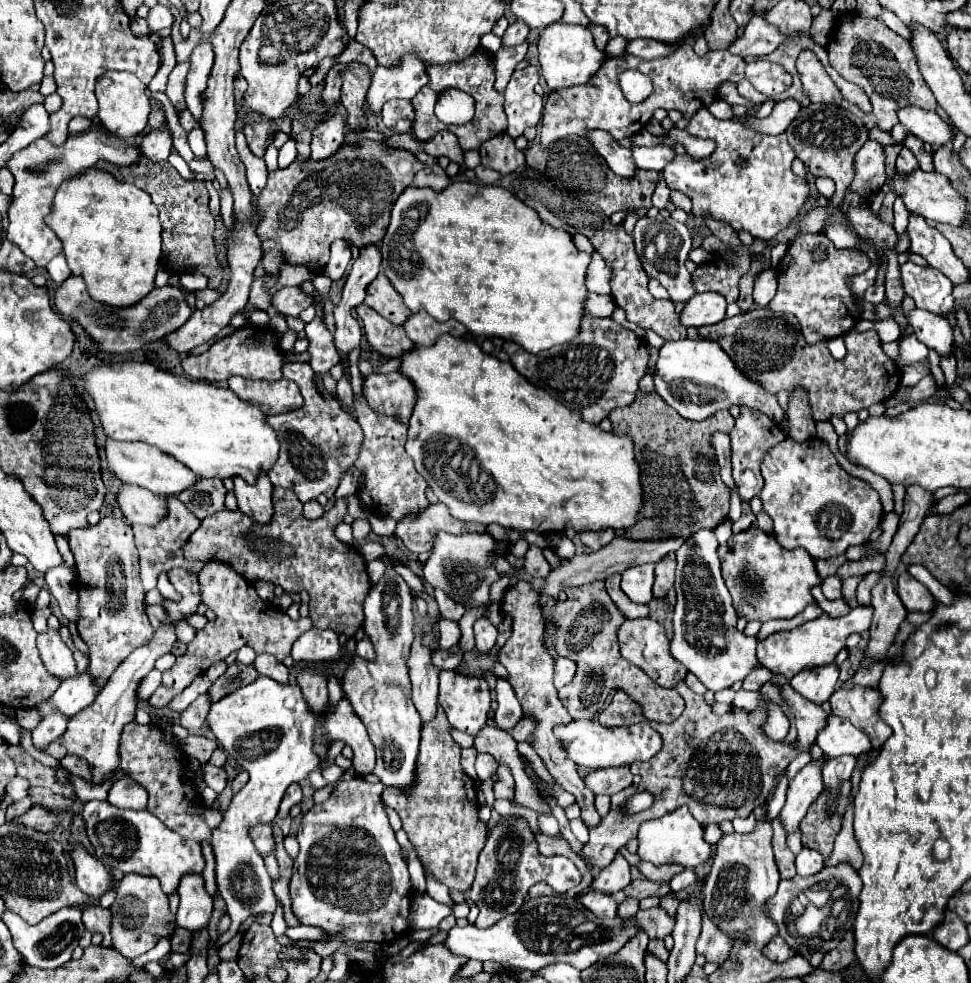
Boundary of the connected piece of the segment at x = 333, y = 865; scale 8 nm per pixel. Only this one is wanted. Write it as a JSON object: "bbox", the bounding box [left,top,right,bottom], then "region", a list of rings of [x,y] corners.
{"bbox":[289,778,411,944],"region":[[[361,778],[341,782],[323,804],[315,804],[303,816],[297,834],[301,850],[289,886],[293,914],[301,924],[317,926],[341,942],[389,944],[409,930],[411,876],[385,814],[381,792],[379,782],[369,784]]]}

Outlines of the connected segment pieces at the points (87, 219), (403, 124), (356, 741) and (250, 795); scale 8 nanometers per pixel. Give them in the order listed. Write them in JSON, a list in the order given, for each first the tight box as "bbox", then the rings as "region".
[{"bbox":[47,168,161,308],"region":[[[97,168],[71,178],[55,194],[55,208],[47,226],[63,242],[63,254],[71,274],[81,276],[93,300],[111,308],[129,308],[141,302],[155,288],[155,274],[161,268],[161,220],[157,206],[145,192],[133,184],[123,184]]]},{"bbox":[383,100,413,132],"region":[[[389,100],[385,102],[383,110],[383,124],[393,126],[395,132],[411,132],[413,126],[413,106],[405,100]]]},{"bbox":[323,698,375,776],"region":[[[343,698],[335,710],[327,710],[323,714],[323,722],[327,728],[329,738],[343,740],[355,752],[355,768],[359,776],[365,776],[375,766],[375,748],[367,736],[363,722],[357,718],[351,702]]]},{"bbox":[207,676,319,930],"region":[[[259,676],[253,684],[211,704],[207,716],[211,732],[221,748],[229,756],[237,758],[239,766],[251,776],[243,790],[233,794],[229,808],[223,812],[221,824],[213,828],[211,836],[217,890],[227,904],[233,930],[237,930],[237,926],[253,914],[275,912],[275,904],[269,906],[269,898],[275,898],[273,880],[263,864],[263,856],[249,838],[249,828],[257,824],[271,824],[287,786],[291,782],[305,780],[309,772],[319,766],[319,758],[313,754],[315,722],[317,716],[313,716],[307,708],[297,684],[277,684],[265,676]]]}]

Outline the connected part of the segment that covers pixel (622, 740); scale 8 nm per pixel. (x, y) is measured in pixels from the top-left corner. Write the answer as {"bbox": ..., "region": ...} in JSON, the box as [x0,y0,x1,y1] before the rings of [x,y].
{"bbox":[555,720,661,770],"region":[[[573,720],[567,726],[557,726],[555,736],[563,740],[563,748],[577,766],[589,770],[599,768],[619,768],[631,766],[633,762],[647,762],[661,750],[661,736],[649,724],[631,724],[631,726],[603,726],[599,720]]]}

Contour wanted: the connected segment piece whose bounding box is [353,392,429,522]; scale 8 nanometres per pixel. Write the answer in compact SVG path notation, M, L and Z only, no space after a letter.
M359 392L353 396L355 402L355 418L363 430L363 444L359 450L359 458L355 460L355 468L363 474L363 486L359 492L359 500L373 514L389 514L397 522L403 518L415 518L425 508L429 508L429 500L425 496L427 482L413 468L413 460L405 452L407 442L407 424L389 416L377 416L373 408L367 404L365 394Z

